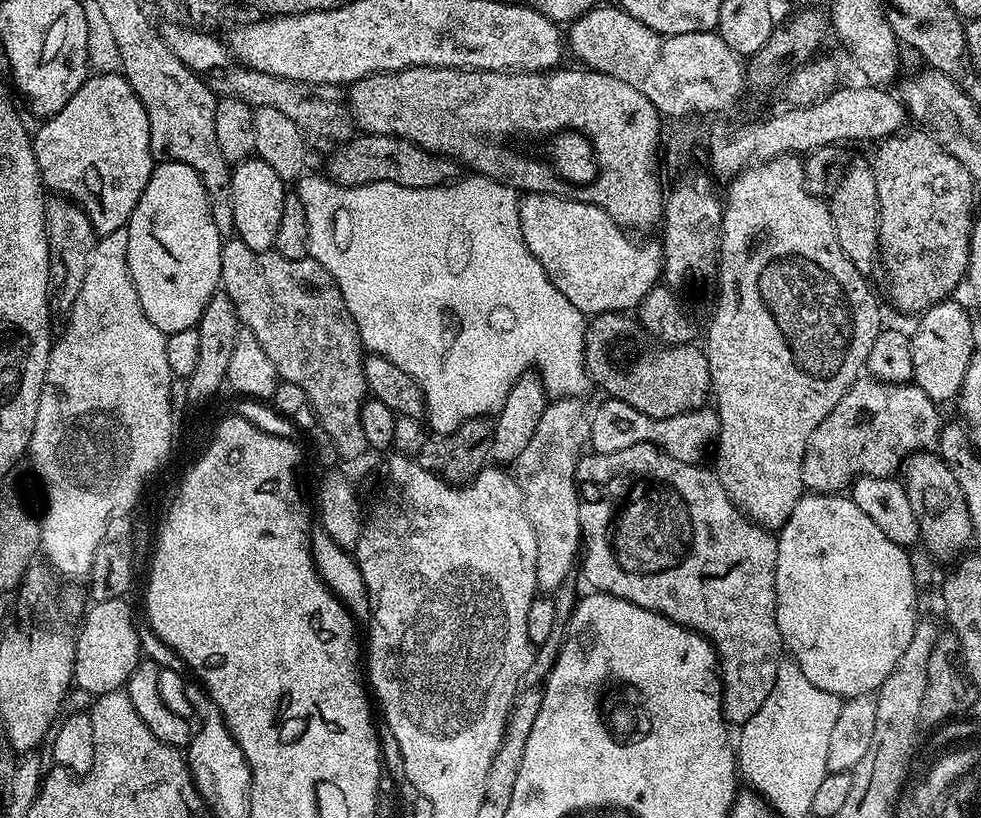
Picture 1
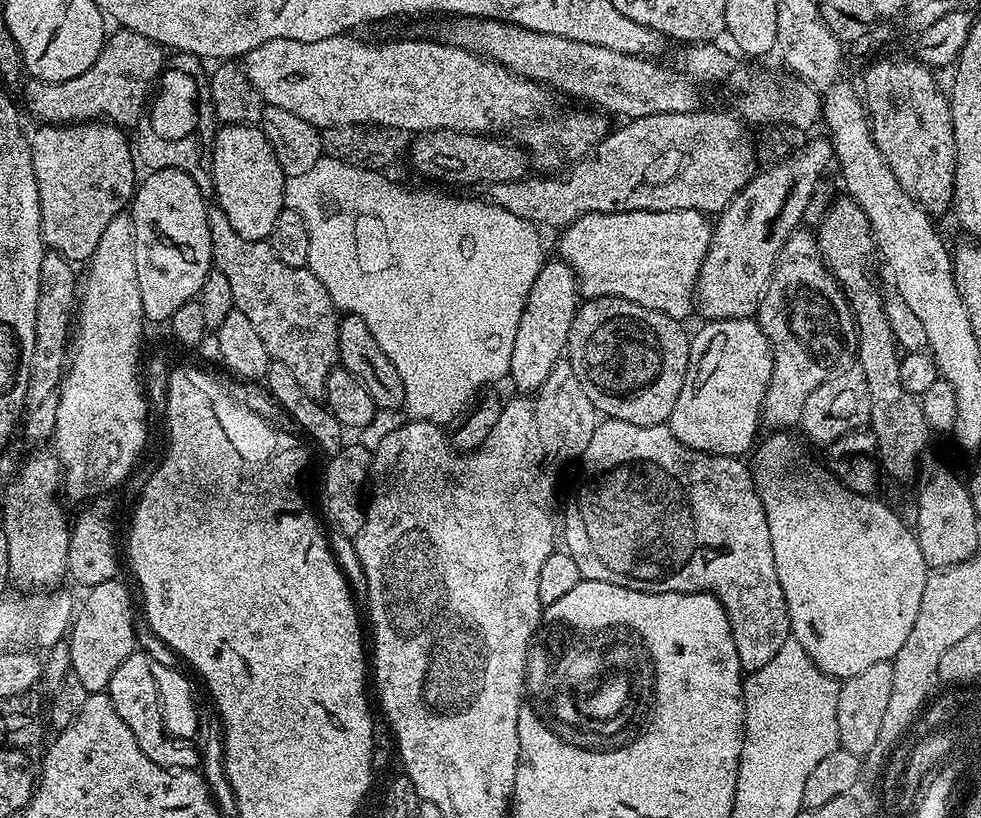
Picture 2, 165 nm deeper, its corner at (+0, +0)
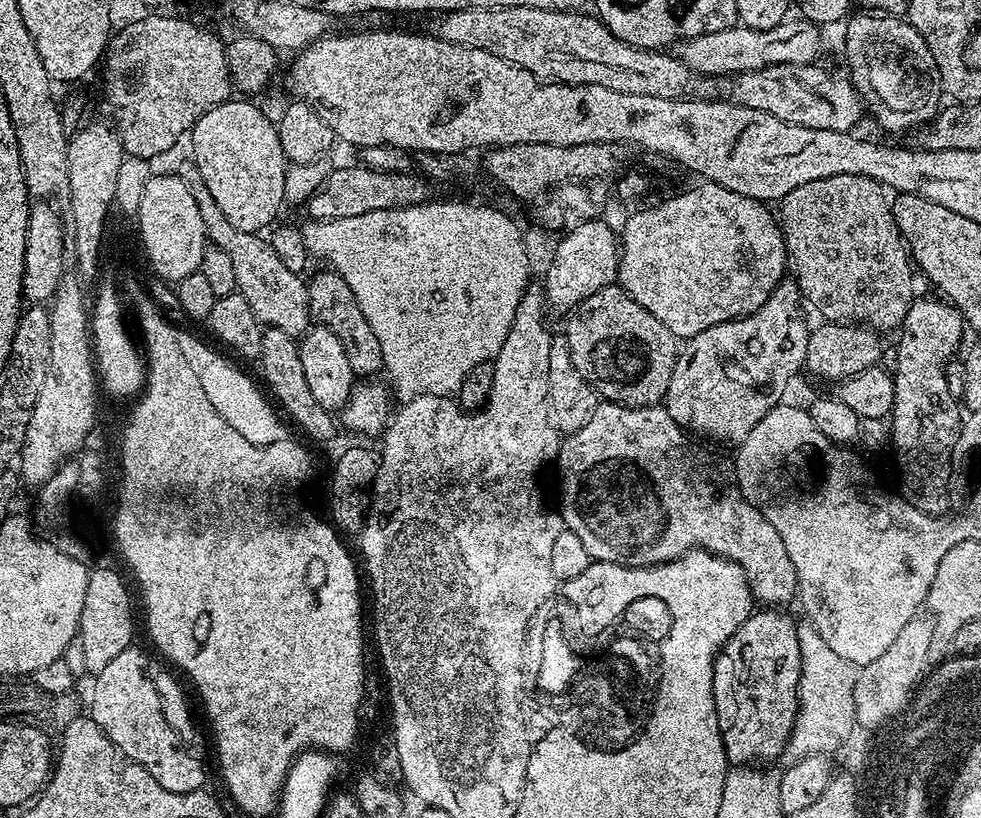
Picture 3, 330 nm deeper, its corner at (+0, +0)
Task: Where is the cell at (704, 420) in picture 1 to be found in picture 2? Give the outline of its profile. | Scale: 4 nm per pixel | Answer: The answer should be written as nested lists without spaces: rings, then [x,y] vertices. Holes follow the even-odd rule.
[[[752,318],[709,320],[701,325],[690,340],[686,380],[670,427],[683,445],[696,452],[739,457],[757,439],[765,391],[772,377],[772,343]]]

